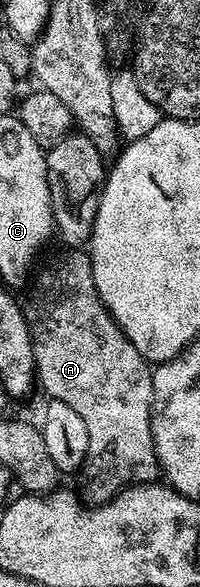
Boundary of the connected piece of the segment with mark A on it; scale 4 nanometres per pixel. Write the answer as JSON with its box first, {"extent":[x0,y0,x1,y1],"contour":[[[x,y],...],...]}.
{"extent":[23,246,161,506],"contour":[[[68,246],[63,250],[65,252],[54,253],[35,269],[27,289],[28,304],[25,303],[23,309],[32,335],[39,387],[44,387],[51,399],[66,402],[66,406],[73,408],[82,422],[86,422],[90,446],[86,446],[82,469],[82,496],[89,505],[95,506],[113,500],[124,488],[153,483],[161,475],[152,437],[152,368],[142,354],[134,350],[134,342],[122,334],[97,296],[91,255],[80,246]]]}

